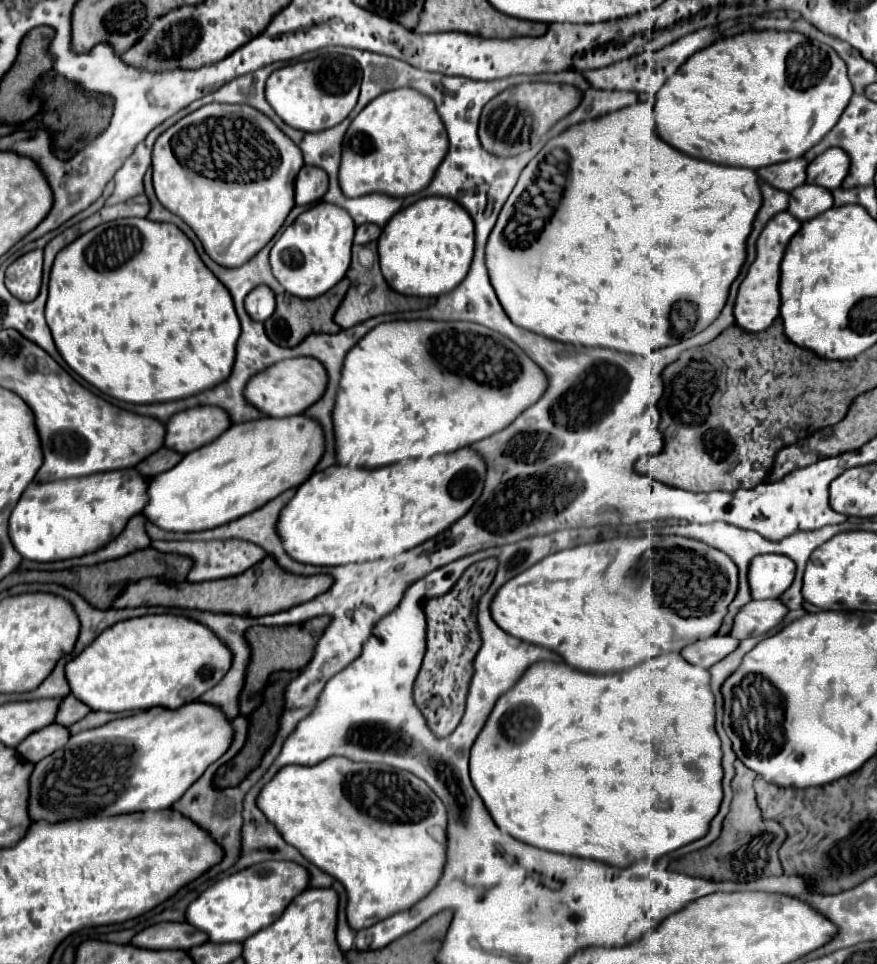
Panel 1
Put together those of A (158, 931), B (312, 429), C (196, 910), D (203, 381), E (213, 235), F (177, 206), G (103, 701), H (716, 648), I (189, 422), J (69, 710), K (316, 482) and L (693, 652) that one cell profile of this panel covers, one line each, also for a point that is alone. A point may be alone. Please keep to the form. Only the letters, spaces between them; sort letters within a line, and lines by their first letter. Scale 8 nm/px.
A
B
C
D
E F
G
H L
I
J
K

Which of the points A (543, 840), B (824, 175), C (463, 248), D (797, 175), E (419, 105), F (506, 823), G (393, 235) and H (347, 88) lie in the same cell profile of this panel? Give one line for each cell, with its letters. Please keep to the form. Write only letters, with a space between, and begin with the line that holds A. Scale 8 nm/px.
A F
B
C G
D
E
H

